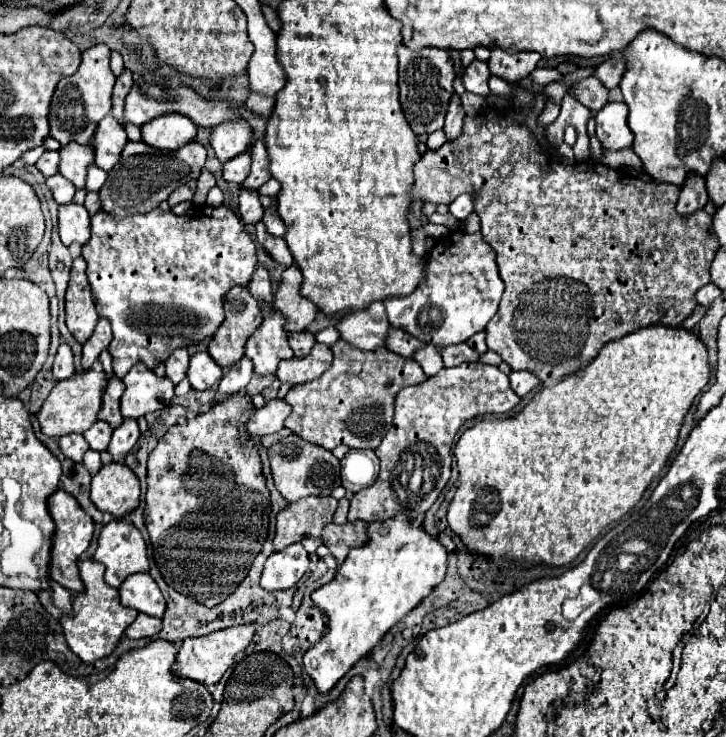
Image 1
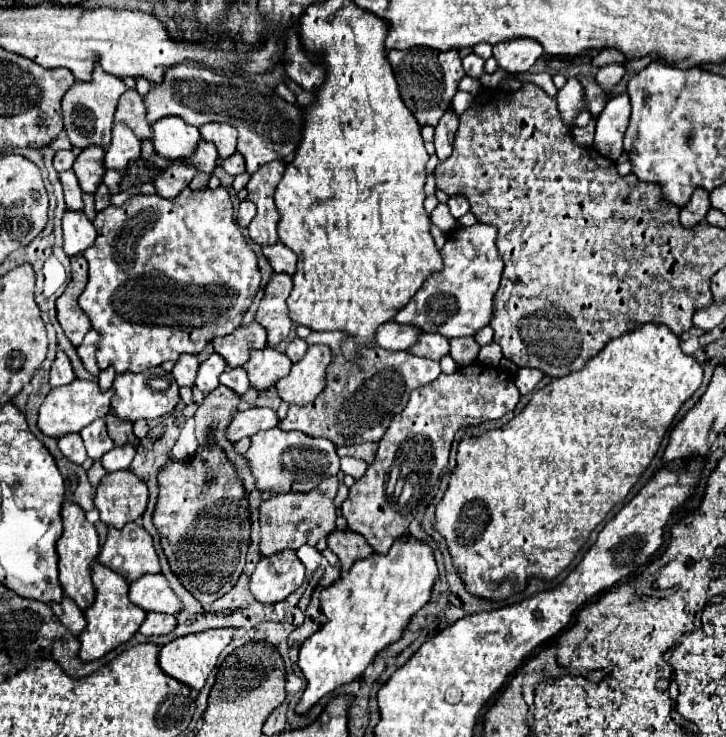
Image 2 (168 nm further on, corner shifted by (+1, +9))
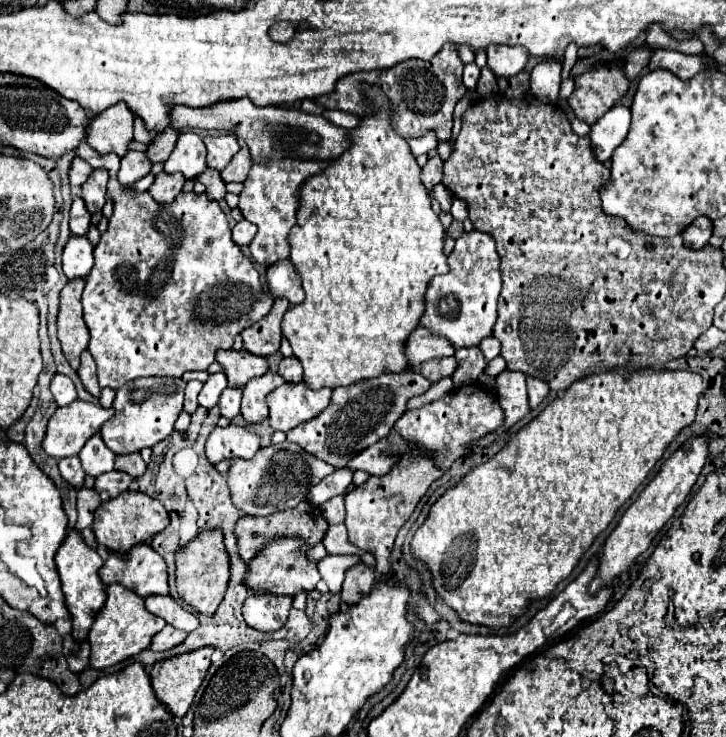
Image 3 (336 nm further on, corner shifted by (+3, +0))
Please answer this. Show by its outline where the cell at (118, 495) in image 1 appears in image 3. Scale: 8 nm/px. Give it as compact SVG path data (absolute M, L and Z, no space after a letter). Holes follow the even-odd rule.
M126 491L126 495L120 495L118 499L108 499L106 503L102 503L94 515L94 535L96 541L100 545L104 545L110 553L120 555L122 559L126 559L128 551L134 545L146 543L150 541L156 533L164 531L170 523L168 511L164 509L164 505L158 499L152 499L144 493L130 493Z

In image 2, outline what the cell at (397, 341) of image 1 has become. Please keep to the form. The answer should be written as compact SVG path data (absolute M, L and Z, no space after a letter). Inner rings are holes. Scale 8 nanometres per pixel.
M422 332L420 338L414 342L414 346L408 352L414 354L414 356L440 360L444 354L448 354L448 340L444 336L440 336L440 334Z

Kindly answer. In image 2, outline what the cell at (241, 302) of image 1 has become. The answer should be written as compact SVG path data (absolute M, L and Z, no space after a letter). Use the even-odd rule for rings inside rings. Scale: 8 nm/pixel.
M252 322L250 326L238 326L232 334L212 340L214 350L228 362L230 368L244 366L244 362L248 360L248 350L264 344L266 330L258 322Z

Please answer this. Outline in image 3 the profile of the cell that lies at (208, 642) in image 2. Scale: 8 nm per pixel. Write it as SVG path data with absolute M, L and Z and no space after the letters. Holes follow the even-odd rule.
M204 647L202 651L192 651L190 655L176 655L172 659L158 661L158 663L152 665L152 669L150 669L150 681L152 681L154 695L170 711L170 715L184 717L186 711L190 709L192 699L194 699L200 683L204 681L206 671L210 667L210 655L212 655L212 651L214 651L212 647Z

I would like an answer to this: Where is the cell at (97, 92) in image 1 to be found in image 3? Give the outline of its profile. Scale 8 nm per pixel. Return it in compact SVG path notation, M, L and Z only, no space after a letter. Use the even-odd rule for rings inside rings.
M116 103L108 107L104 115L98 115L90 121L86 143L100 155L116 153L118 157L124 157L130 141L134 141L132 129L134 113L126 107L126 103Z

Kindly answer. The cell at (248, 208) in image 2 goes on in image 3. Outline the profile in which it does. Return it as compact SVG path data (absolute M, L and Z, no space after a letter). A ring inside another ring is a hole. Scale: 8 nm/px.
M242 219L240 223L236 223L236 227L232 229L232 241L236 245L240 245L240 247L250 245L252 239L254 239L254 235L256 235L256 225L250 223L250 221L246 221L246 219Z

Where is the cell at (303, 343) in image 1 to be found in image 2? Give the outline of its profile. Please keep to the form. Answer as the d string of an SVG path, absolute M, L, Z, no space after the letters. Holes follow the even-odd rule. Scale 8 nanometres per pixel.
M294 338L294 340L288 344L286 354L288 354L288 358L290 358L292 362L298 362L298 360L306 354L306 350L308 350L306 340L302 340L302 338Z

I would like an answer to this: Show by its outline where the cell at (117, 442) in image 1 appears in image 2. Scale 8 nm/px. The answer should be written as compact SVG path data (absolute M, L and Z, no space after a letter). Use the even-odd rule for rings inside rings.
M132 444L128 446L114 446L108 454L102 456L102 466L108 470L108 472L114 472L114 470L126 470L134 458L134 452L136 448Z

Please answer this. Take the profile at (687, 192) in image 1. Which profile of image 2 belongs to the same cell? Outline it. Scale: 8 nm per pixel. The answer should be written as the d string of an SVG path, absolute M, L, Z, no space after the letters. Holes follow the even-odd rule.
M696 188L688 200L688 204L680 210L680 222L682 226L696 226L696 222L706 218L706 212L710 210L708 192L702 188Z

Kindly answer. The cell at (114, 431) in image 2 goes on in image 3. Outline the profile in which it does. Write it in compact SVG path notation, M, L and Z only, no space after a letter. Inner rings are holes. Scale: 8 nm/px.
M134 453L134 455L118 455L118 457L116 457L116 469L128 473L128 475L134 477L134 479L138 479L138 477L144 475L146 463L142 461L140 453Z

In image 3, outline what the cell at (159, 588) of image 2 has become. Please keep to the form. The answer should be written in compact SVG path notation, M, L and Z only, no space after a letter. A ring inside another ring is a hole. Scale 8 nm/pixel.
M154 595L150 599L144 601L146 609L158 617L162 617L168 625L172 625L174 629L182 629L186 633L194 631L200 621L196 617L196 613L192 613L190 609L178 605L172 597L162 597L162 595Z

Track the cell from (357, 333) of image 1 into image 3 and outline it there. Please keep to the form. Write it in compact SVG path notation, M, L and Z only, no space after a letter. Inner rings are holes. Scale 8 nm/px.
M418 327L418 331L414 331L414 335L410 335L410 343L406 345L406 355L410 355L410 363L416 371L424 359L452 357L454 351L456 349L452 347L452 343L446 337L434 335L426 327Z

